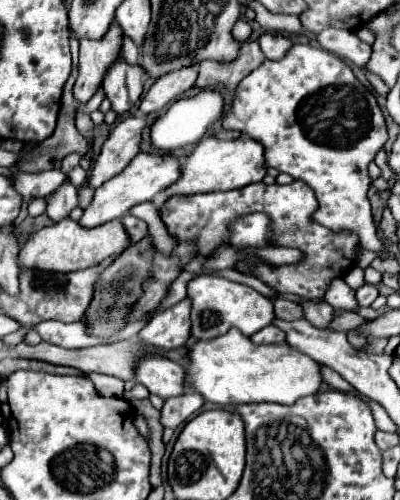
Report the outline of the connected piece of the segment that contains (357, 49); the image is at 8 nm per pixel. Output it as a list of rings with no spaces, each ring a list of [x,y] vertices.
[[[338,27],[324,29],[318,37],[318,43],[324,49],[332,51],[334,55],[340,55],[340,57],[352,61],[360,69],[366,69],[366,63],[372,53],[372,47],[368,43],[360,41],[354,33],[350,33],[346,29],[338,29]]]

